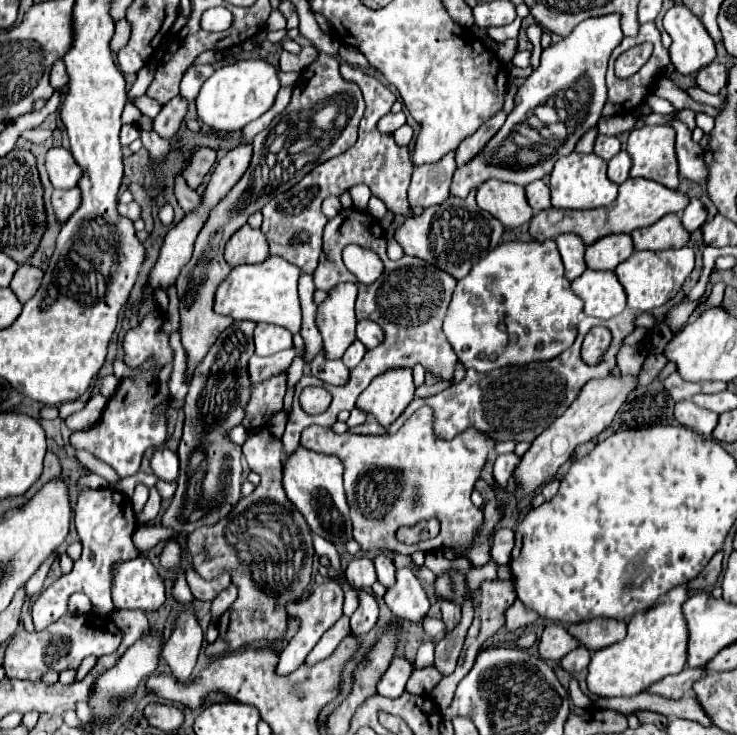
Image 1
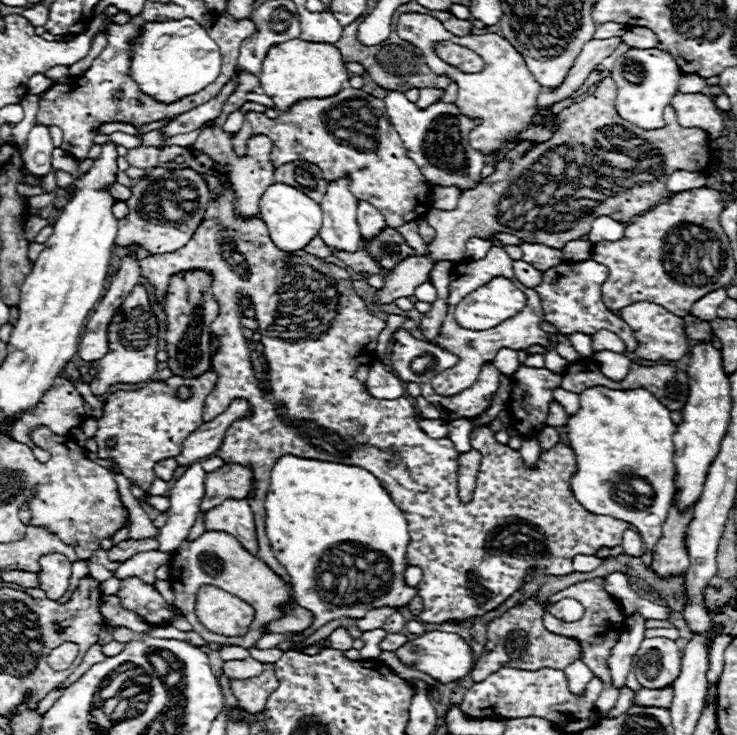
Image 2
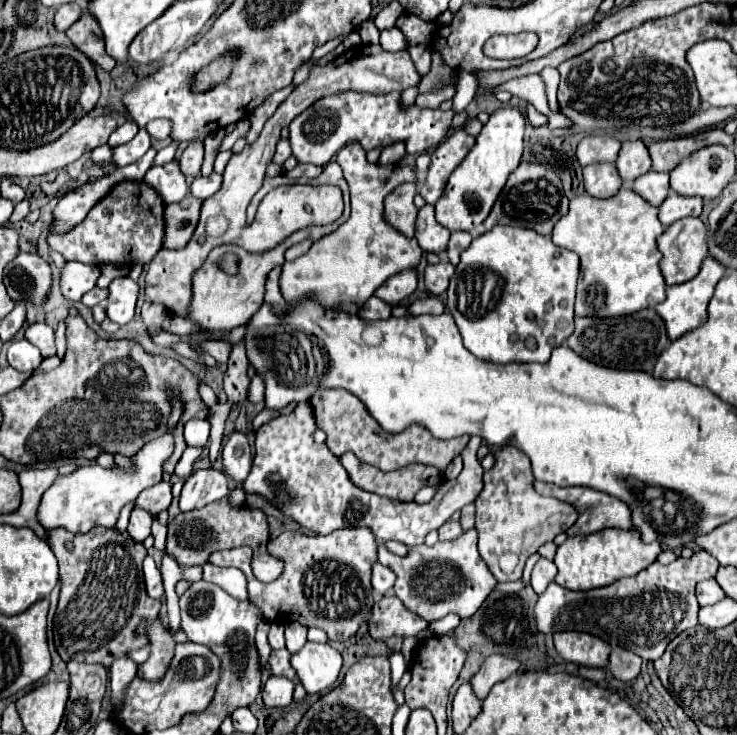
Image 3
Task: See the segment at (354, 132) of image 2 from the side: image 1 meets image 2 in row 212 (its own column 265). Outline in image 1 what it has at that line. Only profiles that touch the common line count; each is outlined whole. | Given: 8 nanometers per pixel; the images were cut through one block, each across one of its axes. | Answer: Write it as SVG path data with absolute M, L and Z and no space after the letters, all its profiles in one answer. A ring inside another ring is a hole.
M286 374L272 376L262 384L252 384L252 398L246 406L244 426L248 430L264 428L274 412L282 408L282 400L286 394Z

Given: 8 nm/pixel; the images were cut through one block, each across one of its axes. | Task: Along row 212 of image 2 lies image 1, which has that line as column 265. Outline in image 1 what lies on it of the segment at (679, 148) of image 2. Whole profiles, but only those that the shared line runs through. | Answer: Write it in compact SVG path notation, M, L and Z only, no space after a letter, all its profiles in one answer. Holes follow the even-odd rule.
M258 428L258 432L248 432L242 454L250 470L256 470L262 476L262 482L250 496L242 498L226 518L210 528L210 548L204 548L204 528L194 532L188 544L192 566L200 576L216 578L230 568L232 582L238 586L236 602L218 618L220 638L208 646L208 656L250 646L260 640L266 640L268 644L280 642L286 632L284 604L302 596L312 574L314 548L308 524L294 504L290 504L282 488L282 442L272 436L268 428Z

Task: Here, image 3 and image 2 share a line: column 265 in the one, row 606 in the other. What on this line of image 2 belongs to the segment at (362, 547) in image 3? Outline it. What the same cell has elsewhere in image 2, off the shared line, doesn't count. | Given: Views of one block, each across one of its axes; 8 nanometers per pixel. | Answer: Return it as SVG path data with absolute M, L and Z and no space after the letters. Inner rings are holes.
M600 578L576 582L576 584L572 584L572 586L560 590L560 592L556 592L554 596L550 596L552 602L562 600L562 598L574 598L574 600L582 602L582 606L584 606L584 616L582 616L580 620L576 620L576 622L562 622L562 620L558 620L558 618L552 616L552 614L544 614L544 626L546 626L548 630L556 632L556 634L572 634L574 638L578 638L578 642L580 642L580 646L582 646L582 660L588 662L590 670L592 670L596 676L600 676L600 680L604 682L604 690L602 690L602 694L600 694L598 700L596 700L596 712L598 712L598 716L606 716L606 714L616 706L616 700L618 700L618 690L610 684L610 674L608 674L608 664L606 664L606 658L608 658L608 654L610 654L610 650L612 650L612 646L614 646L614 636L610 638L608 634L616 630L616 628L612 628L612 626L618 626L618 634L622 632L622 628L624 628L624 614L620 612L620 608L618 608L618 604L614 602L614 598L604 590L604 584L602 584Z

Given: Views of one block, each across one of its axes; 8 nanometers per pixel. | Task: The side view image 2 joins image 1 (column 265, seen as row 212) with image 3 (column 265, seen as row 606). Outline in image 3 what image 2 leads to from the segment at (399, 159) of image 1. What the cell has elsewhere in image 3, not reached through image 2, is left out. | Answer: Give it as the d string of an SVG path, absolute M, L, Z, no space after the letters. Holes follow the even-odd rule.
M300 406L288 416L278 416L262 424L256 430L256 456L244 486L246 492L262 494L286 516L294 518L298 524L316 534L330 534L338 528L366 526L374 532L376 542L396 540L406 546L418 546L424 544L424 538L430 530L438 530L454 512L474 502L482 490L484 470L477 457L482 440L478 436L471 436L462 452L464 470L460 476L456 480L446 480L430 502L414 504L370 494L350 484L346 470L328 450L328 446L312 440L314 430L316 424L308 406Z

